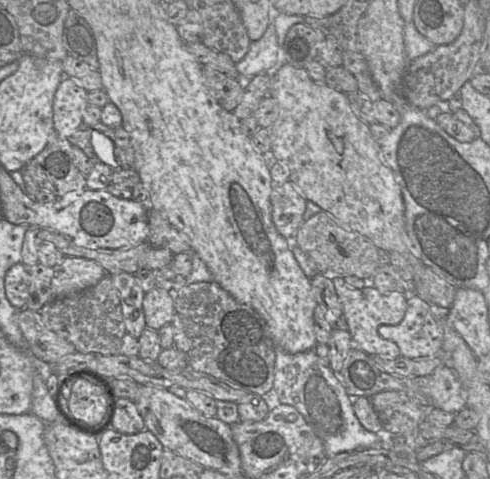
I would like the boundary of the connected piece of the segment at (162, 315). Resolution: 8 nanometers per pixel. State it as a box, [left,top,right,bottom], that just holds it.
[142,288,174,330]

